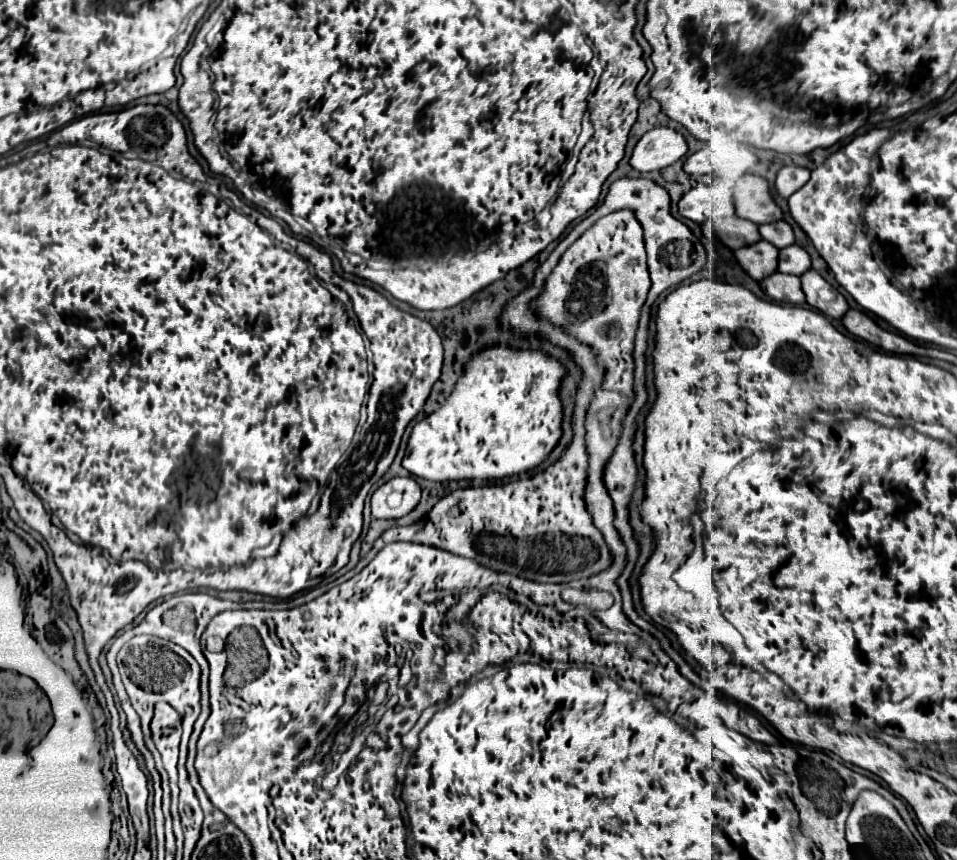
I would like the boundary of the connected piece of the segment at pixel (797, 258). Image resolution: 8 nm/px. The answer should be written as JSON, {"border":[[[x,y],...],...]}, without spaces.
{"border":[[[792,244],[792,246],[786,246],[786,248],[780,250],[778,272],[802,276],[802,272],[808,272],[810,268],[812,268],[812,260],[810,260],[810,254],[804,248]]]}

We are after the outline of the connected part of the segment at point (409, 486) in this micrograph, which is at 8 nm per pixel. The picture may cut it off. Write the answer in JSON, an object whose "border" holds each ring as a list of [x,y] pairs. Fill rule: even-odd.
{"border":[[[392,478],[372,494],[374,518],[402,518],[420,502],[420,486],[414,478]]]}

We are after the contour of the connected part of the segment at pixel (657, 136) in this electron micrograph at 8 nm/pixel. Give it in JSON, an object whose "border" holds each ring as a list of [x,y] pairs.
{"border":[[[658,126],[640,138],[630,158],[630,166],[642,174],[648,174],[652,170],[662,170],[674,164],[676,160],[684,158],[686,152],[688,144],[678,130],[668,126]]]}

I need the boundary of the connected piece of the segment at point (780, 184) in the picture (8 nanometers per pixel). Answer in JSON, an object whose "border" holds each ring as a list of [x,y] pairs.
{"border":[[[784,166],[778,172],[778,178],[776,178],[778,194],[784,196],[784,198],[790,198],[808,180],[810,180],[810,170],[808,168],[802,168],[802,166]]]}

